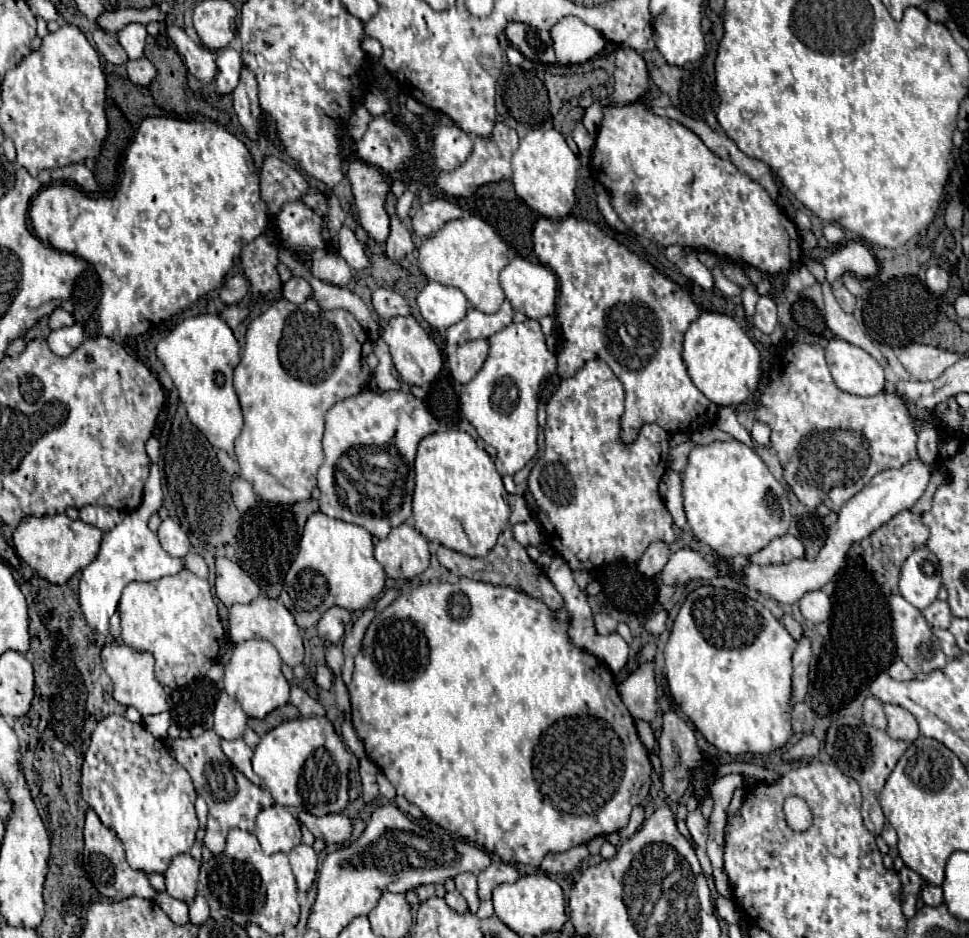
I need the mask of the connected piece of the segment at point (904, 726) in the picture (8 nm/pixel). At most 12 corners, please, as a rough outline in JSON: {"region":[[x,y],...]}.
{"region":[[883,705],[887,735],[915,741],[919,725],[899,705]]}

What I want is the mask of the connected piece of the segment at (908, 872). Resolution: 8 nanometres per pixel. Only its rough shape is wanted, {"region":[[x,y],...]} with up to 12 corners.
{"region":[[909,867],[899,871],[901,905],[907,919],[915,915],[923,885]]}

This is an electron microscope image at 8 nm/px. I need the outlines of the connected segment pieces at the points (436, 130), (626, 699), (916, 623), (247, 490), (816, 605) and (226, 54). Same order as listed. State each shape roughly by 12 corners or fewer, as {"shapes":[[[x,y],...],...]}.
{"shapes":[[[435,125],[429,151],[439,171],[453,171],[471,155],[463,129]],[[653,663],[617,685],[635,719],[653,721],[657,685]],[[889,595],[897,653],[913,673],[947,657],[921,611]],[[245,479],[231,483],[233,503],[245,513],[257,499]],[[811,591],[799,601],[807,621],[829,619],[831,601],[823,591]],[[239,51],[217,53],[217,95],[233,93],[243,67]]]}

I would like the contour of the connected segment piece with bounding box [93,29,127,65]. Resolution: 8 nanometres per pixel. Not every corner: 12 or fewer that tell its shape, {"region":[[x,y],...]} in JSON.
{"region":[[97,29],[93,41],[109,63],[125,63],[127,53],[119,41]]}

